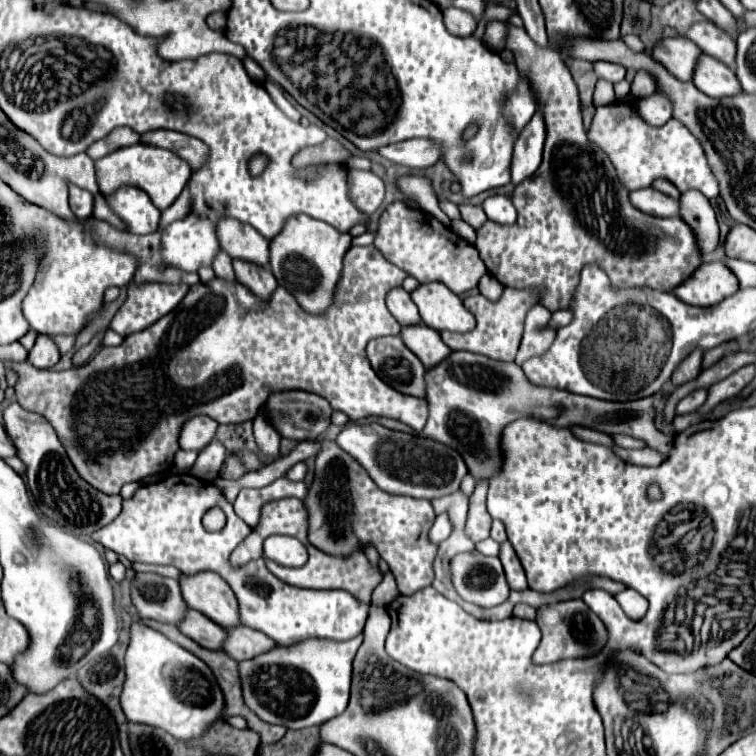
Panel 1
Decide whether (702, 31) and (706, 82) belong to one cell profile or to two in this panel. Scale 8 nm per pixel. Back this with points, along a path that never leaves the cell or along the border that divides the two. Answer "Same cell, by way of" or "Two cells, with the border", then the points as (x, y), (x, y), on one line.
Two cells, with the border (702, 53), (708, 54), (709, 56), (712, 56), (714, 59), (723, 62), (723, 64), (726, 64), (727, 66), (734, 68)

